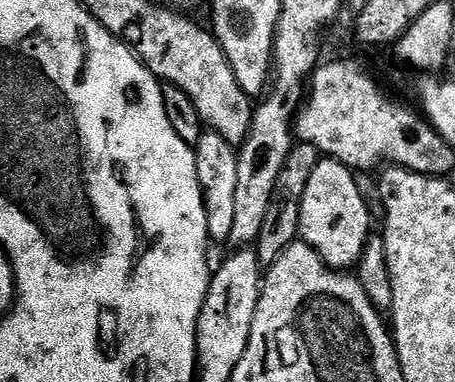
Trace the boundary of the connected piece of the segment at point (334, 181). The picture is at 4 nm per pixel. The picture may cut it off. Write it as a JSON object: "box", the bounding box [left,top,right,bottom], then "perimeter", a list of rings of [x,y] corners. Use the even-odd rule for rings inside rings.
{"box":[299,158,372,270],"perimeter":[[[330,158],[320,159],[309,186],[301,198],[299,236],[330,268],[351,270],[362,258],[367,237],[372,235],[371,212],[363,201],[363,192],[355,181],[356,173],[345,164]]]}

